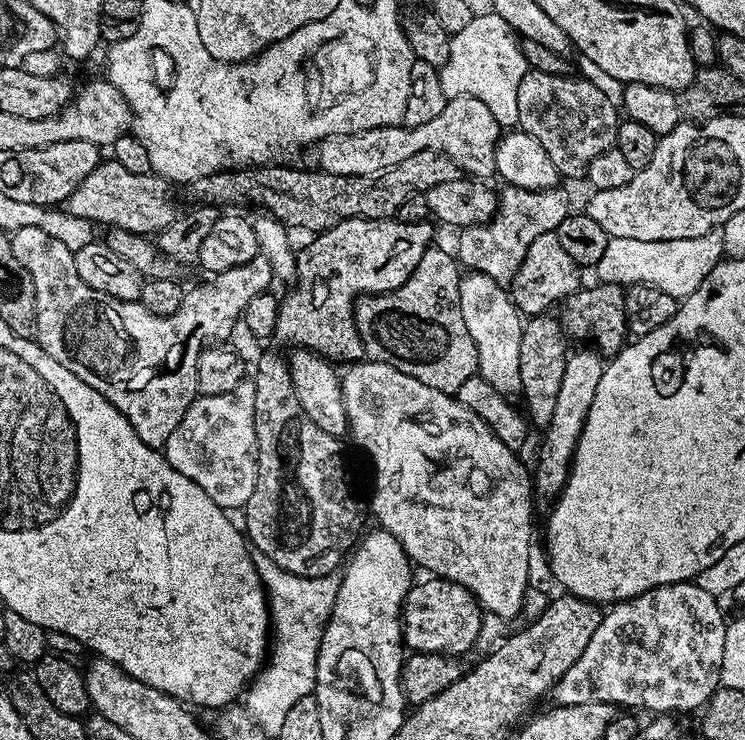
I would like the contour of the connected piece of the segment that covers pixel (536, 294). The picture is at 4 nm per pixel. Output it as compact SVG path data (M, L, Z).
M547 232L530 242L530 250L526 252L526 258L522 258L522 266L518 266L515 276L512 277L512 302L516 305L517 312L528 318L547 313L552 307L555 309L569 296L580 291L580 275L580 265L574 262L574 258L570 258L570 254L566 254L565 248L558 243L555 232Z

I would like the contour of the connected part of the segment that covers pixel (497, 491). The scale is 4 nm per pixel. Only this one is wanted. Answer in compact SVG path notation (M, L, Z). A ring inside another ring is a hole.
M365 359L363 363L349 363L347 365L349 368L342 372L338 383L344 395L346 410L350 410L349 416L354 416L354 420L356 420L356 424L352 428L362 430L362 434L360 434L362 442L364 442L362 446L366 446L366 454L372 458L372 464L376 467L376 493L372 496L372 512L376 515L377 522L380 523L377 525L383 531L394 534L394 538L398 538L398 542L406 550L408 559L412 561L413 565L420 567L421 564L428 571L425 573L462 585L480 601L480 607L485 613L499 616L505 622L511 622L516 615L519 617L523 613L524 596L530 587L528 571L532 568L534 489L529 469L527 472L523 462L516 457L519 455L513 449L508 448L506 442L502 442L502 438L498 438L498 434L494 434L494 430L490 430L486 426L486 422L482 418L478 418L478 414L474 414L474 410L462 406L462 402L457 400L455 395L442 390L434 390L434 386L426 386L422 382L418 382L418 378L410 378L410 374L402 374L402 370L389 364L379 364L376 360L370 359ZM362 420L372 420L372 422L368 422L370 426L360 426Z

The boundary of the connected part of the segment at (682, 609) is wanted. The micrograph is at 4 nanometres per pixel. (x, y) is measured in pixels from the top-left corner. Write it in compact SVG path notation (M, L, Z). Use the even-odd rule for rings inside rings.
M696 582L658 586L629 600L613 603L601 615L598 630L594 630L594 638L590 638L586 650L582 650L582 658L578 658L556 684L555 703L612 703L624 710L645 708L648 714L679 714L703 709L721 687L720 671L726 668L722 658L726 615L720 603Z

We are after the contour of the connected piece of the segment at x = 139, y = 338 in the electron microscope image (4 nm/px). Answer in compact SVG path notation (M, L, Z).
M26 226L22 230L11 233L10 239L14 250L14 258L18 258L18 262L22 262L26 274L30 274L30 278L34 282L34 298L36 299L34 339L36 343L46 350L46 354L50 354L50 358L54 358L54 362L62 362L62 366L66 366L66 370L70 370L70 374L82 378L82 382L86 382L86 386L98 390L98 394L105 396L128 419L128 425L136 431L138 438L142 438L142 442L146 442L146 446L157 450L163 449L164 443L170 438L170 434L174 434L174 426L178 426L178 422L182 422L186 410L198 395L196 390L196 367L198 366L200 353L213 342L227 341L224 339L231 334L232 327L235 324L237 327L238 321L243 317L246 310L246 305L250 303L250 298L255 298L257 294L269 291L271 284L268 283L273 283L274 280L270 262L264 256L257 254L250 262L246 262L242 266L234 266L234 270L215 273L214 278L209 279L212 280L209 284L200 284L197 288L189 287L182 298L182 306L178 306L178 310L174 310L174 314L159 316L158 314L150 314L150 310L146 310L137 301L110 298L110 294L102 294L98 290L86 286L86 282L82 282L82 278L78 278L78 266L76 265L74 253L68 249L66 242L58 242L58 238L50 238L50 234L46 234L46 230L38 230L38 226Z

